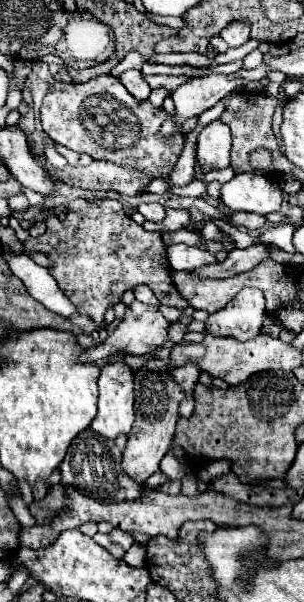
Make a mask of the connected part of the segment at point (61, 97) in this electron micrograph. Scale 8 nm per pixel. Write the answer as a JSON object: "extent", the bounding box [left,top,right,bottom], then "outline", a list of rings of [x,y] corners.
{"extent":[32,60,183,178],"outline":[[[39,60],[32,64],[32,71],[49,84],[49,92],[41,106],[43,132],[57,144],[63,144],[75,152],[87,152],[95,160],[109,160],[125,168],[141,168],[153,178],[167,176],[181,150],[183,136],[175,134],[167,140],[159,140],[157,132],[167,118],[163,108],[153,108],[149,100],[133,98],[127,88],[115,76],[97,76],[85,84],[55,82],[48,64]]]}

